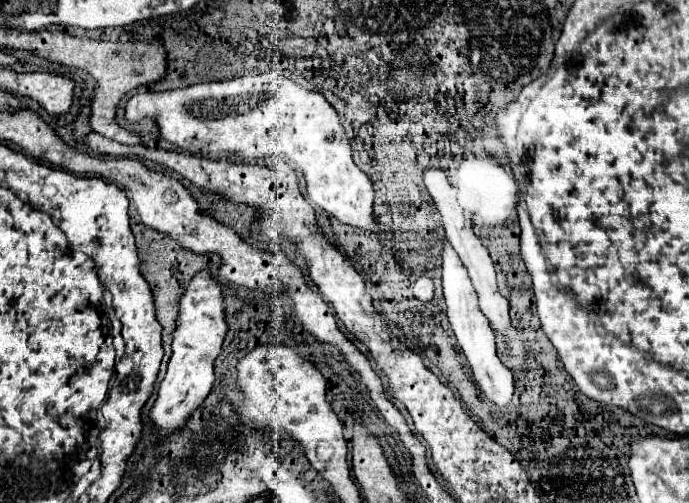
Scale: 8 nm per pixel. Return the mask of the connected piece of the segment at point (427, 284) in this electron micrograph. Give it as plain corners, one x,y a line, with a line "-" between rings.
421,276
421,278
415,282
415,298
427,302
427,300
433,298
433,292
435,292
433,282
431,282
427,276

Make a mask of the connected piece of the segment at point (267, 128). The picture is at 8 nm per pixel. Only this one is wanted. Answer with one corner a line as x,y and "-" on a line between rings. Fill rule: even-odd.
271,70
259,76
241,76
223,82
205,82
177,90
143,92
131,96
125,106
125,120
133,124
145,118
151,118
159,126
161,138
165,138
169,144
197,156
215,158
221,154
237,154
245,164
261,164
271,160
271,156
277,158
279,152
285,162
295,164
295,168
301,170
301,174
305,176
305,194
315,206
345,224
363,230
377,230
377,224
373,222
371,180
355,166
351,158
351,144
345,138
337,112
325,100
323,94
305,90
303,86
287,78
283,72

